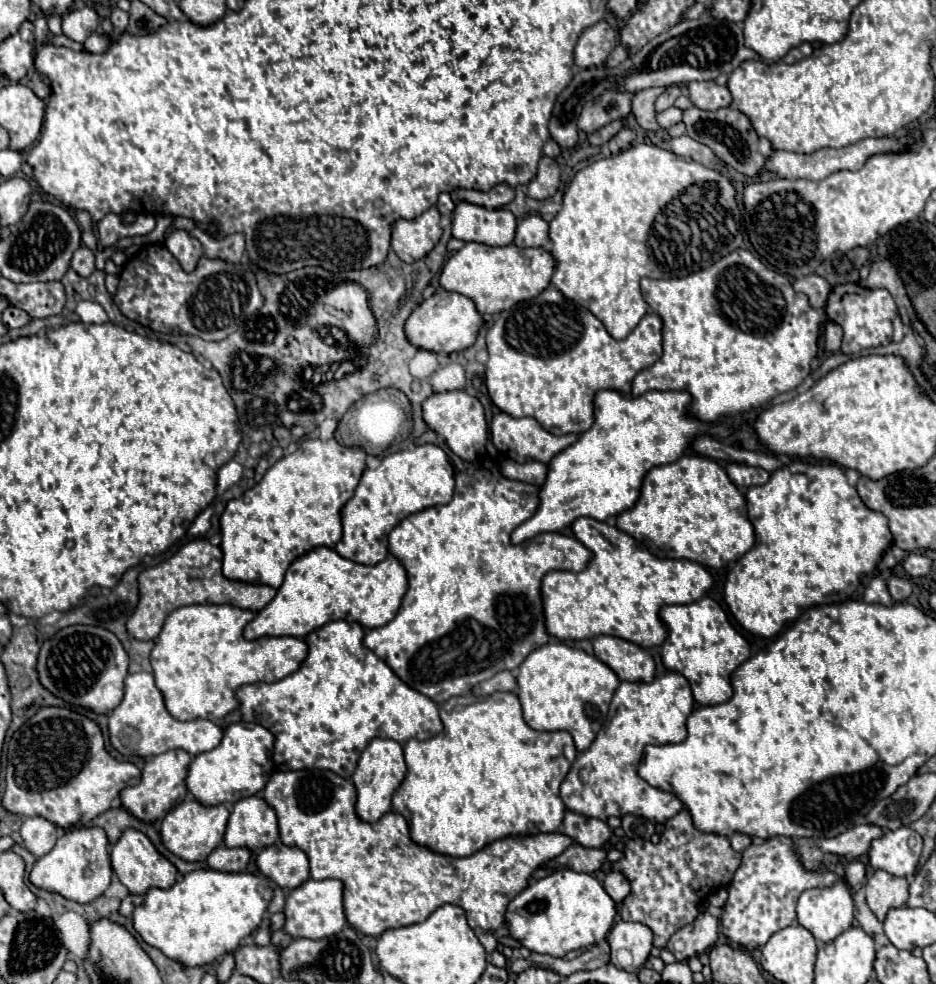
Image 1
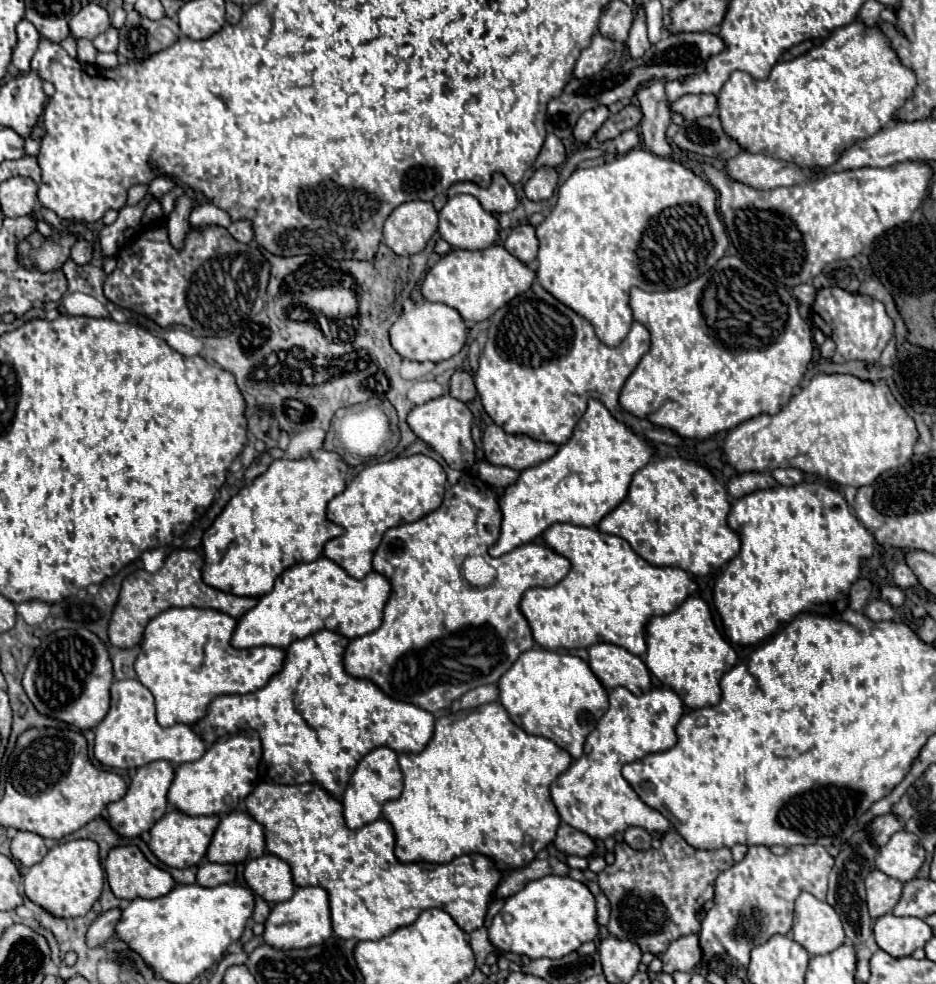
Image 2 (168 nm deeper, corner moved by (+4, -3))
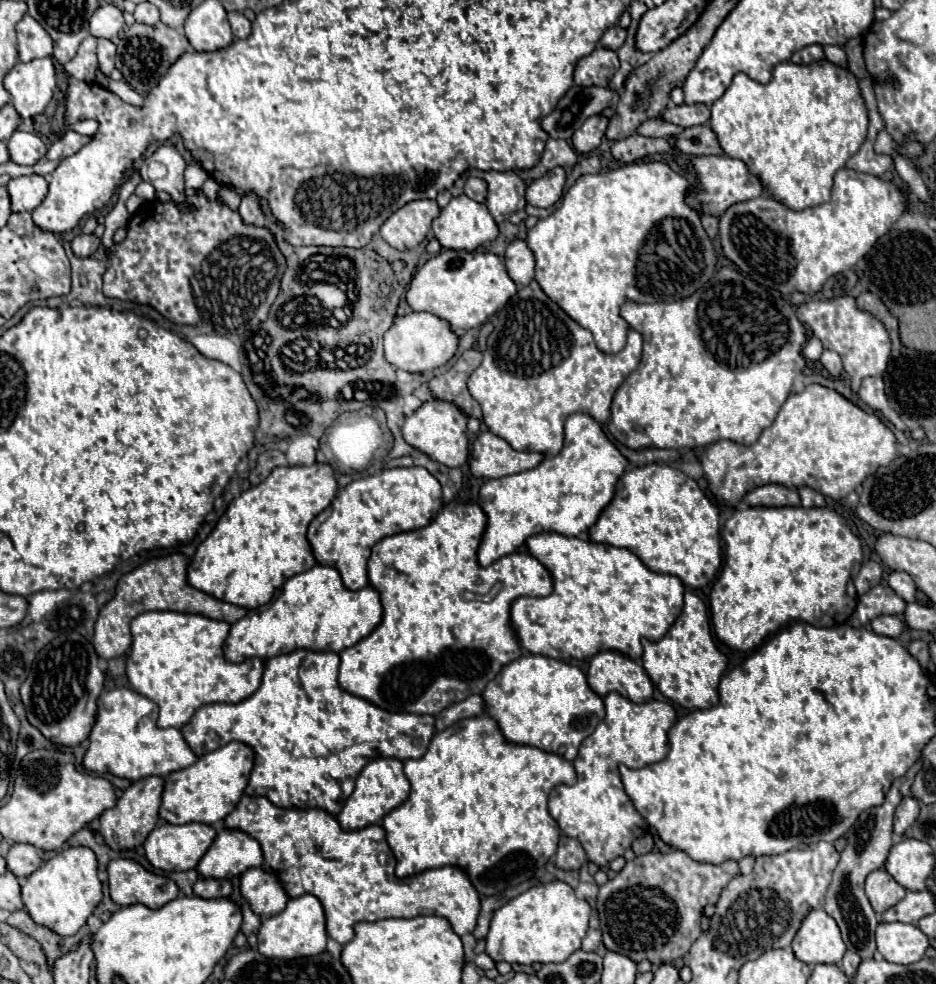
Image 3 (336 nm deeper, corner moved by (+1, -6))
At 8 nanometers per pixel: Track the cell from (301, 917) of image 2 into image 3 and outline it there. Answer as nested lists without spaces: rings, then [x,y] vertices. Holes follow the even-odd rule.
[[[304,894],[300,898],[290,898],[280,914],[262,920],[262,926],[258,930],[258,952],[264,954],[266,958],[284,958],[284,960],[306,958],[324,952],[326,940],[328,936],[322,904],[316,896]]]

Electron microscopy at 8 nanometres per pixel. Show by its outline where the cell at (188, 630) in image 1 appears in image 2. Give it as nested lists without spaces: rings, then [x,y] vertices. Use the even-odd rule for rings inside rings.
[[[167,609],[153,617],[145,627],[141,653],[135,661],[139,681],[153,693],[157,705],[157,721],[163,727],[175,723],[193,725],[207,715],[209,703],[217,695],[245,693],[265,687],[285,663],[281,647],[235,649],[231,635],[237,619],[215,609]]]

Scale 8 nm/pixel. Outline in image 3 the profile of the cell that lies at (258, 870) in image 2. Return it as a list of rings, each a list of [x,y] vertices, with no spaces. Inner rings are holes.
[[[250,868],[242,874],[240,894],[246,898],[252,912],[260,918],[278,914],[288,902],[288,896],[278,878],[262,868]]]

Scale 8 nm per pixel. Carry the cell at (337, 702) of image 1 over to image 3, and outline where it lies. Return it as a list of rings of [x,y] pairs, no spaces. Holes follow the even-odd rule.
[[[296,650],[270,658],[264,662],[262,684],[250,698],[238,704],[204,704],[180,732],[196,756],[204,756],[204,752],[212,752],[234,740],[248,744],[254,750],[254,768],[244,790],[248,796],[264,796],[280,808],[322,808],[328,814],[338,816],[352,794],[356,774],[366,766],[366,760],[378,756],[398,760],[422,758],[434,736],[432,716],[392,714],[342,690],[338,686],[338,662],[340,658],[334,652],[310,650]]]

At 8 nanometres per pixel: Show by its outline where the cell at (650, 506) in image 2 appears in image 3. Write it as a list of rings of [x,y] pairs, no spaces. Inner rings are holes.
[[[666,464],[626,470],[600,518],[588,530],[588,540],[626,548],[652,572],[678,576],[694,590],[708,586],[722,564],[718,510],[698,488],[696,480]]]

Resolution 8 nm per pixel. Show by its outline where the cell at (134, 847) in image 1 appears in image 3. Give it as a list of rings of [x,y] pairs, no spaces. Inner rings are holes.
[[[112,860],[108,876],[110,896],[120,906],[144,904],[148,908],[162,908],[180,894],[176,882],[144,870],[134,860]]]

